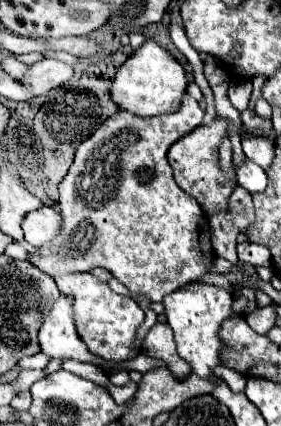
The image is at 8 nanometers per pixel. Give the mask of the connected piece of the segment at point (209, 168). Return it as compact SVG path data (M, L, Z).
M215 118L209 126L199 126L191 134L177 140L167 154L169 166L173 170L173 178L177 186L181 186L189 196L197 198L201 210L205 210L207 216L213 216L217 212L223 212L229 208L229 194L233 192L233 184L225 180L219 160L217 160L217 148L221 144L221 138L227 136L225 132L227 122L223 118Z

